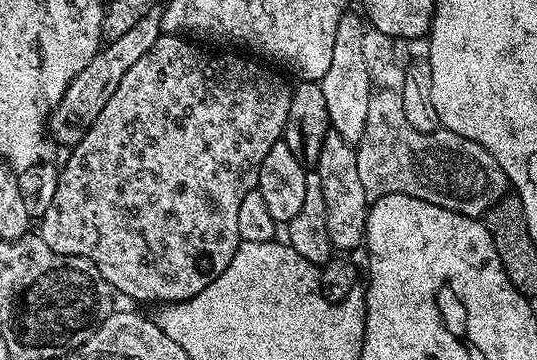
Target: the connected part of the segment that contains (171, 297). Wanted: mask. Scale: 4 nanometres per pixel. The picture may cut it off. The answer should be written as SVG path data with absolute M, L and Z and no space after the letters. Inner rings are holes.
M160 35L157 43L153 43L153 47L149 47L149 51L145 51L145 55L141 55L141 59L137 59L137 63L133 63L133 67L129 67L129 71L125 71L125 76L121 79L117 91L113 91L113 95L109 98L109 103L105 103L101 115L97 115L96 123L89 127L89 131L85 131L82 139L68 152L71 154L68 155L67 162L61 165L59 169L59 182L57 183L57 192L53 195L53 203L49 203L49 211L45 211L45 215L38 222L39 229L37 225L38 236L42 237L45 243L49 243L49 247L53 247L53 251L57 251L61 255L89 259L97 267L97 271L101 271L101 275L109 282L116 294L124 293L125 296L132 297L135 301L155 301L154 303L184 301L201 291L205 291L205 287L209 287L209 283L213 283L213 279L217 279L217 275L221 275L221 271L225 271L225 267L229 267L233 255L239 250L241 244L239 232L237 231L237 211L241 207L243 194L252 188L253 183L258 182L259 168L265 159L265 155L269 155L269 147L273 147L275 142L282 138L283 130L287 128L287 116L289 115L289 103L291 102L291 91L293 88L292 82L289 83L281 74L274 73L271 69L266 69L262 65L262 63L264 64L262 60L252 59L242 52L239 52L240 54L206 53L201 46L194 45L191 41L194 40L188 39L183 35Z

